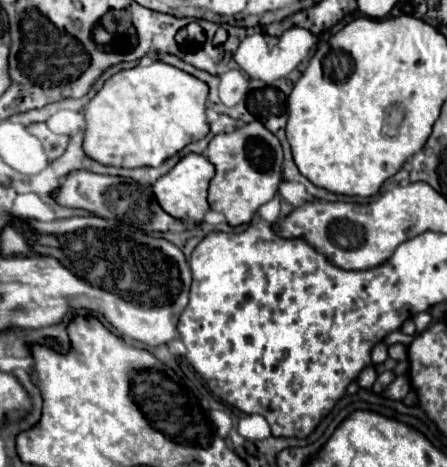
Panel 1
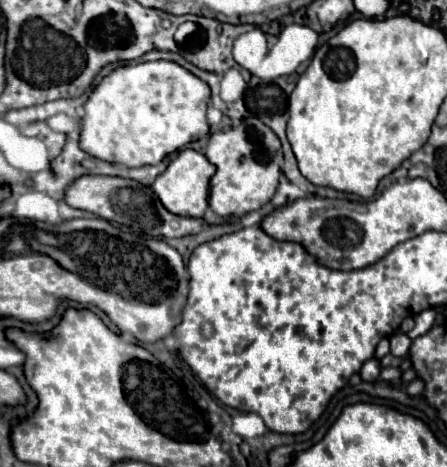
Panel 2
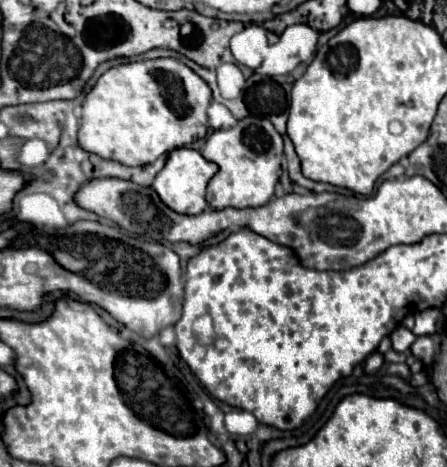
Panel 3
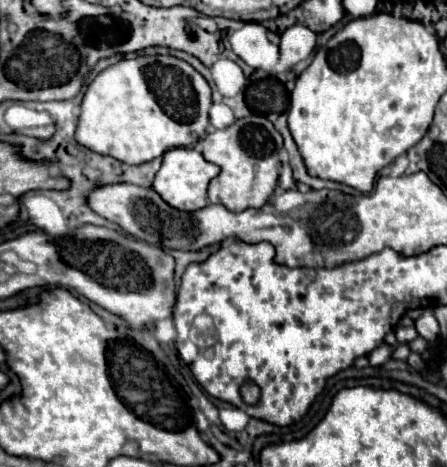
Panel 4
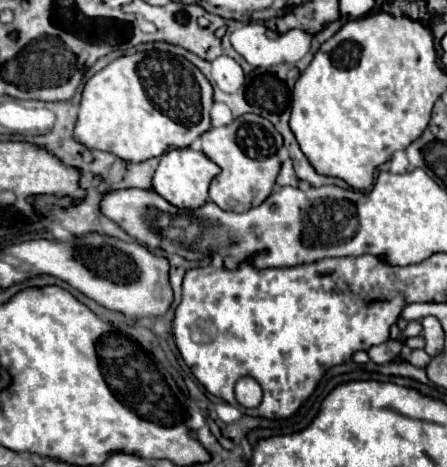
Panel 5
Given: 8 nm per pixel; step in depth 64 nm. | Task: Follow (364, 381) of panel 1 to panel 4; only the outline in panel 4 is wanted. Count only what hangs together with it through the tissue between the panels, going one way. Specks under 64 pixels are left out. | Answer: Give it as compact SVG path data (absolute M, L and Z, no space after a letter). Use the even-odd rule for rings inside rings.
M382 344L382 346L380 346L380 348L376 348L376 350L372 350L372 352L368 354L370 366L372 366L372 368L382 366L382 364L390 358L390 352L392 352L392 346L386 346L386 344Z

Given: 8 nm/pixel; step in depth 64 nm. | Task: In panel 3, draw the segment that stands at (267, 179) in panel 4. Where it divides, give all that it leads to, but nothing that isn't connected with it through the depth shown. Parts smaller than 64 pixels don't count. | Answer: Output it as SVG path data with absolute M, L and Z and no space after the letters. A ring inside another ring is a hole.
M242 118L234 128L214 130L204 146L202 156L218 164L218 172L208 182L208 204L212 210L224 208L260 208L274 196L282 164L282 136L264 118Z

